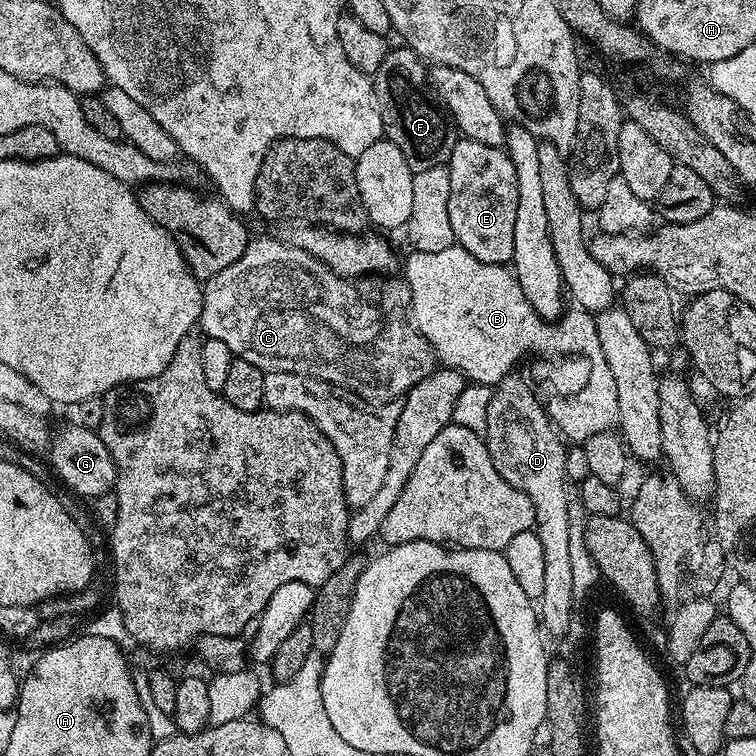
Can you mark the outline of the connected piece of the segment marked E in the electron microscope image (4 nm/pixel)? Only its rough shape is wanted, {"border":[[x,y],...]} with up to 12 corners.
{"border":[[457,139],[448,159],[455,243],[514,254],[518,179],[504,148]]}

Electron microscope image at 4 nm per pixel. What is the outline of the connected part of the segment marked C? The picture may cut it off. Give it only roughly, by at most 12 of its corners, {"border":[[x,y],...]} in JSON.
{"border":[[280,240],[203,285],[198,328],[364,404],[438,367],[397,278],[371,300]]}

